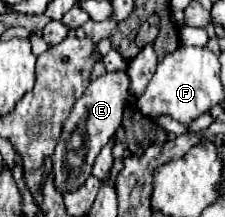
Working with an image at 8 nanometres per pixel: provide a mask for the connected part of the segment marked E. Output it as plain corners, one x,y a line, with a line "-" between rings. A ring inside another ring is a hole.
108,72
92,80
84,96
74,104
62,128
62,136
58,140
56,152
52,156
54,186
60,194
68,194
84,186
84,182
92,174
92,166
98,152
108,144
108,140
114,136
114,132
122,124
122,110
124,110
128,94
130,94
130,82
126,72
114,72
114,74

